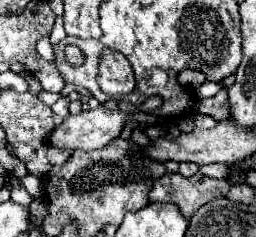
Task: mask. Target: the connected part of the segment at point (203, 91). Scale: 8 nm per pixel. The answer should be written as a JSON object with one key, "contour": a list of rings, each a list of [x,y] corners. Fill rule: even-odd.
{"contour":[[[205,82],[201,85],[196,91],[195,94],[199,98],[208,98],[217,94],[217,92],[223,87],[223,85],[219,85],[218,83],[213,82]]]}

